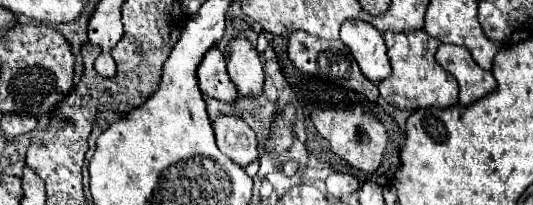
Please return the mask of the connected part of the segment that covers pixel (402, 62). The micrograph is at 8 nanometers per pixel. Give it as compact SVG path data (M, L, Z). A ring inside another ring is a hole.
M424 30L410 32L386 32L384 34L388 46L388 58L392 62L390 78L378 84L380 96L392 106L400 110L416 110L416 108L450 108L458 102L458 84L452 74L448 74L435 60L436 48L440 42L428 36Z

